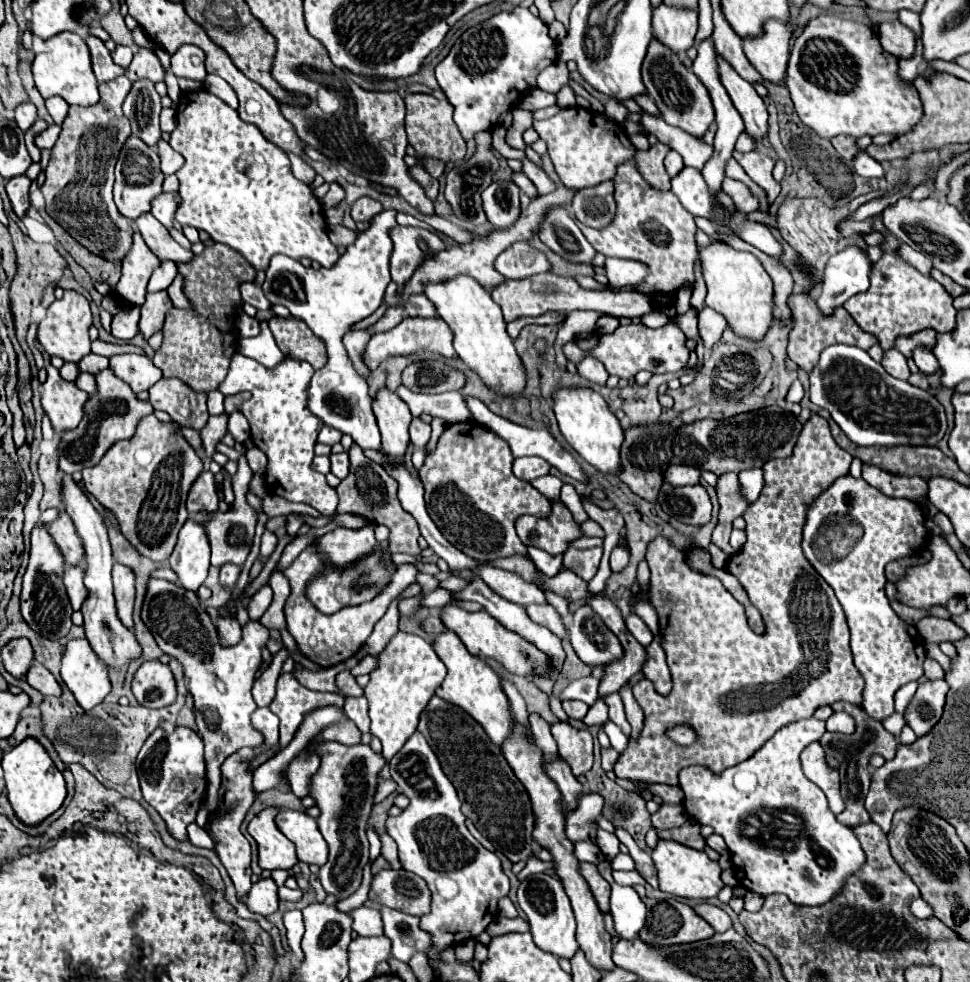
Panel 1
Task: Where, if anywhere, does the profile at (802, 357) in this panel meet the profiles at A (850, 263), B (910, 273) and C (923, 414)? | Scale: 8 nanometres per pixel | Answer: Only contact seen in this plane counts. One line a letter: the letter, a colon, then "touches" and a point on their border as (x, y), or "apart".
A: touches (821, 309)
B: touches (859, 325)
C: touches (836, 344)

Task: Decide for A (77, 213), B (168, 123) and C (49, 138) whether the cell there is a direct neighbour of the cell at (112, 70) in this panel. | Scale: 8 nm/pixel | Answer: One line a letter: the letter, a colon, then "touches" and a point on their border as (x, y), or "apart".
A: touches (113, 79)
B: apart
C: apart

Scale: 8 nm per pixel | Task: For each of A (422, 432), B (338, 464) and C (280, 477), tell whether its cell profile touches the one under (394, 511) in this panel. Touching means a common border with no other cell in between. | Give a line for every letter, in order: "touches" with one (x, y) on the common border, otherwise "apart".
A: apart
B: touches (348, 466)
C: touches (338, 500)

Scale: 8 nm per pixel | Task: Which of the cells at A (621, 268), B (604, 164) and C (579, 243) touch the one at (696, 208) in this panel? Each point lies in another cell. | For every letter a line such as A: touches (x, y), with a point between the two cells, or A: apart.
A: apart
B: apart
C: apart

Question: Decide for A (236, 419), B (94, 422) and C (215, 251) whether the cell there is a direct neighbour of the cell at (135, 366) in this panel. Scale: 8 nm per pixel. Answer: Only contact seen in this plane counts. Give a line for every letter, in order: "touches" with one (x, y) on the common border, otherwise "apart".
A: apart
B: touches (123, 380)
C: touches (157, 366)

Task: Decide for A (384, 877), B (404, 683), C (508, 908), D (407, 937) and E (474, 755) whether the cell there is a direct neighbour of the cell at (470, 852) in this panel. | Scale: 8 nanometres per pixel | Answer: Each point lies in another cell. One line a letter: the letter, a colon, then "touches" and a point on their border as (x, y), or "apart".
A: touches (425, 882)
B: touches (400, 748)
C: touches (497, 903)
D: touches (430, 933)
E: touches (444, 772)

